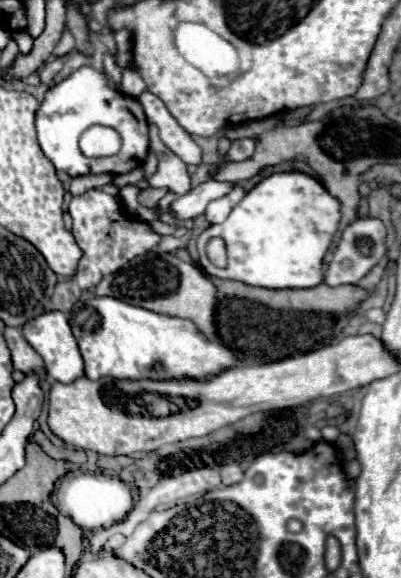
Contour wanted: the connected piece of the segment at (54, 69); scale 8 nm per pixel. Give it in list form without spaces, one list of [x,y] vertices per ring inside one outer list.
[[[56,58],[54,62],[46,62],[46,64],[40,68],[40,82],[42,82],[42,84],[50,84],[52,78],[60,72],[62,62],[64,62],[62,58]]]

